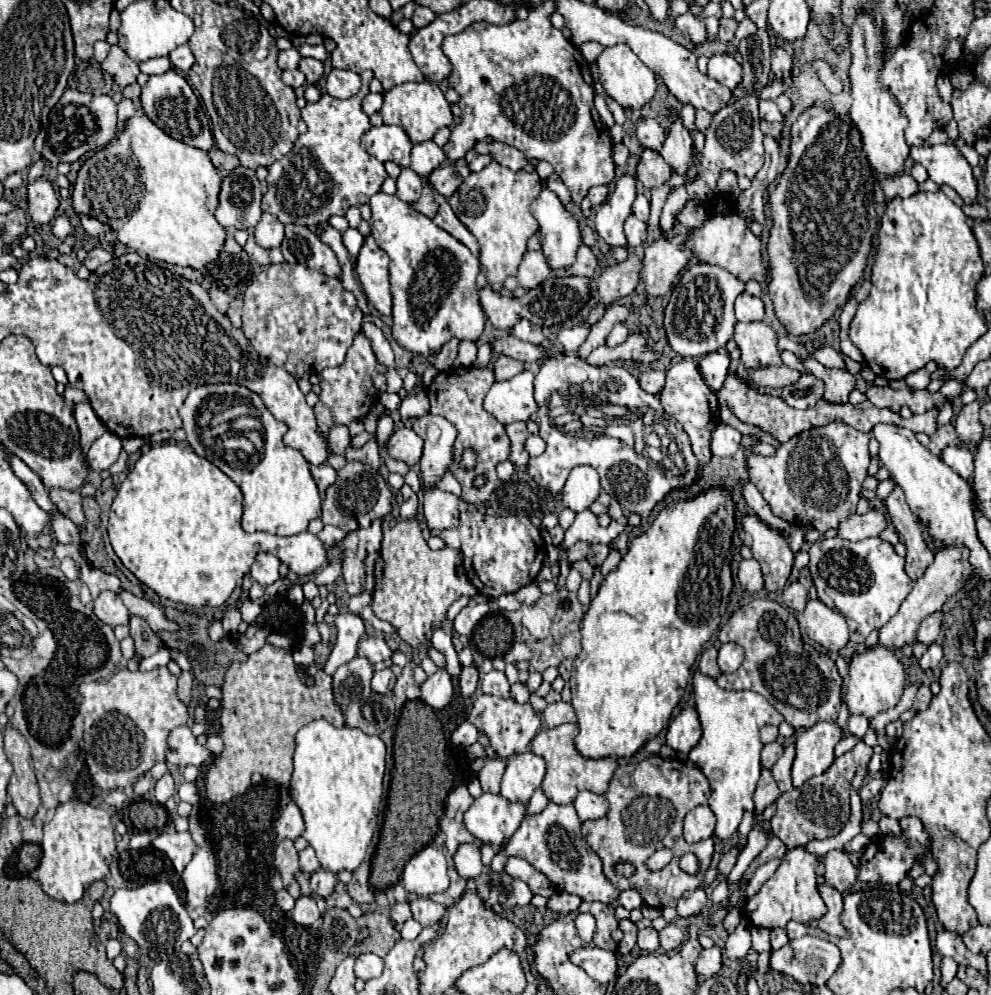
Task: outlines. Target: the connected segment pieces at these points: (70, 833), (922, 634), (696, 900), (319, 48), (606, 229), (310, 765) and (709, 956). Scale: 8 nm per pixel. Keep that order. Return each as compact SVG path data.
M78 799L58 805L44 825L44 839L40 843L42 859L36 869L36 879L42 883L44 893L56 901L78 901L90 883L104 879L116 853L114 827L110 815L102 807L92 807Z
M936 611L936 613L928 615L928 617L922 621L922 625L920 625L920 629L918 629L918 641L920 641L920 643L930 645L930 643L936 641L936 637L938 637L938 633L940 633L940 627L942 627L942 617L944 617L944 613L942 613L942 611Z
M694 889L694 891L684 893L678 899L678 907L676 909L678 909L680 917L692 917L692 915L698 915L706 905L708 905L706 891L704 889Z
M302 43L300 55L302 57L314 57L318 61L326 61L328 59L328 51L324 49L324 45L306 45L306 43Z
M624 173L616 181L614 193L596 209L596 233L612 247L626 245L622 225L632 213L636 193L636 177L632 173Z
M314 719L296 733L296 751L294 751L294 773L290 781L290 795L300 807L306 821L306 831L302 837L314 847L320 865L332 873L354 871L370 845L376 831L376 817L382 803L383 778L385 774L386 747L380 737L370 737L360 729L352 727L334 727L326 719Z
M714 945L712 949L704 949L694 965L696 973L702 975L702 977L712 977L720 971L722 967L722 951L718 945Z

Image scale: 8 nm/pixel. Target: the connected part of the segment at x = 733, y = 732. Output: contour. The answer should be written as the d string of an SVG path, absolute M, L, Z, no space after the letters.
M696 671L694 675L694 695L696 695L696 711L700 715L700 723L702 723L702 739L698 741L698 745L690 751L690 761L694 761L702 773L708 777L710 781L710 787L712 787L712 797L710 797L710 809L714 811L716 815L716 831L714 835L722 841L728 841L740 821L742 821L742 815L744 811L752 811L754 809L754 791L756 791L756 783L758 783L758 777L760 777L760 751L762 751L762 741L760 741L760 727L770 723L770 725L780 725L784 721L784 717L758 693L754 691L726 691L726 689L720 689L716 685L714 679L702 675Z

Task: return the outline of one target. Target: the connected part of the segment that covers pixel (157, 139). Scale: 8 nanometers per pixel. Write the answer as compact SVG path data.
M138 113L124 133L84 161L72 191L72 207L108 223L120 243L152 261L202 269L218 259L226 241L226 229L214 217L220 183L222 177L206 151L168 137Z

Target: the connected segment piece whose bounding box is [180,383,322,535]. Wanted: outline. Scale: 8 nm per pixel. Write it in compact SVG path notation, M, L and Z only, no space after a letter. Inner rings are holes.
M232 383L196 387L188 393L180 409L180 417L184 421L182 429L186 431L186 439L194 453L214 463L240 487L244 495L244 531L250 531L250 523L270 523L270 531L276 529L276 535L296 535L300 531L306 531L308 523L318 517L322 499L312 479L310 463L302 457L300 451L282 443L288 427L272 417L272 413L254 391ZM230 407L250 407L250 411L256 411L250 417L256 417L260 421L260 429L246 433L212 431L212 409Z

